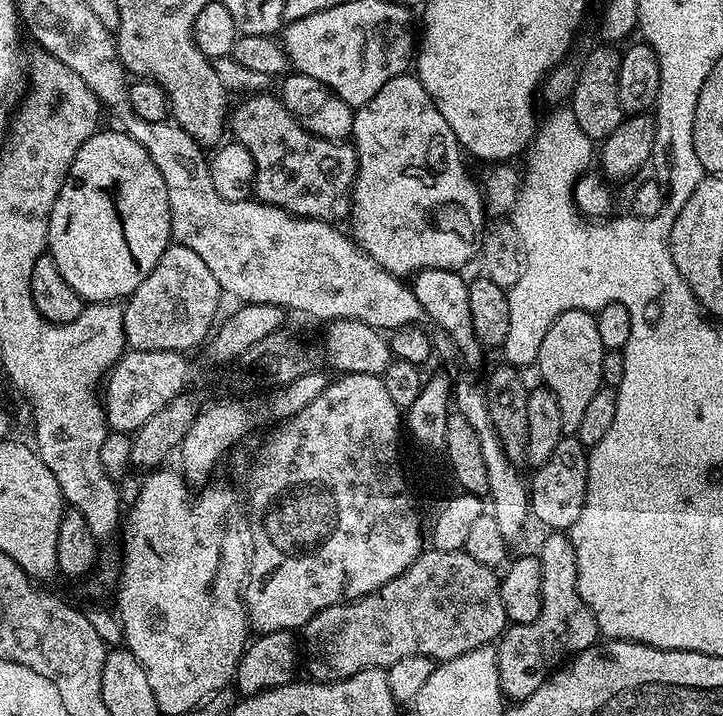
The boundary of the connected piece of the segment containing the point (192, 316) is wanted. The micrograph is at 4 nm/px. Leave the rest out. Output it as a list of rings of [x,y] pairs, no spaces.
[[[175,242],[169,243],[162,258],[158,258],[158,266],[150,270],[138,290],[134,290],[123,305],[125,345],[133,352],[187,353],[188,348],[209,335],[217,319],[220,299],[222,293],[218,278],[210,274],[206,262],[202,262],[194,250]]]

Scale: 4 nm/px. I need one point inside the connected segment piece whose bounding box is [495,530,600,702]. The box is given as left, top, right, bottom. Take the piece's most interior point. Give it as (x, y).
(527, 654)

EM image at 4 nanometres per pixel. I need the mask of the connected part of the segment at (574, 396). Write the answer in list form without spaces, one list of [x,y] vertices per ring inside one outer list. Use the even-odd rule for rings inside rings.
[[[573,306],[558,314],[542,338],[534,368],[540,371],[544,379],[541,380],[543,387],[550,389],[554,398],[558,398],[558,410],[562,414],[562,430],[565,434],[576,433],[587,404],[604,384],[602,358],[605,351],[602,337],[598,335],[595,315],[580,306]]]

